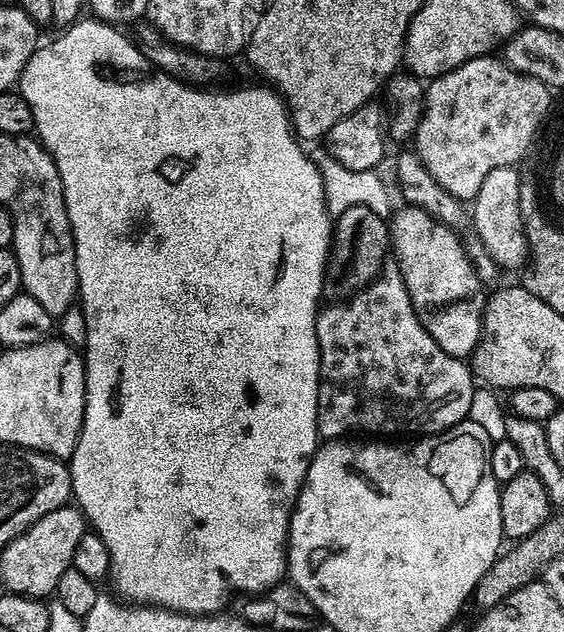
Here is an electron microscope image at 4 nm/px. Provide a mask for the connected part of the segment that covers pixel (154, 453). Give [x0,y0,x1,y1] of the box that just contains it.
[16,17,328,615]

